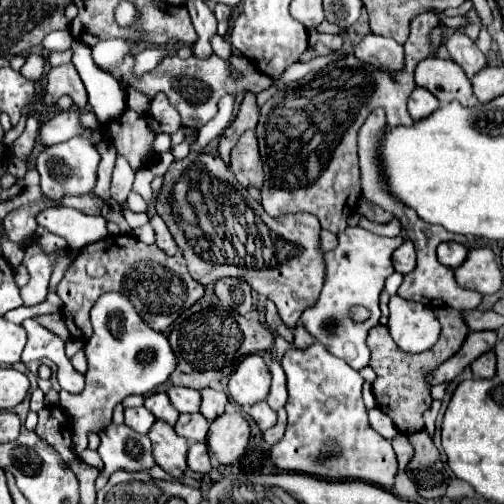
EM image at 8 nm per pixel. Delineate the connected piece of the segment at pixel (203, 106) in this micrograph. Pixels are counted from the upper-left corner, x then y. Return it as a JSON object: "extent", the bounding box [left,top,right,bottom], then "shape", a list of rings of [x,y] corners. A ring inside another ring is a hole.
{"extent":[111,54,271,128],"shape":[[[129,54],[123,58],[123,64],[115,70],[111,70],[111,76],[123,86],[123,88],[135,88],[143,92],[145,96],[153,98],[155,94],[163,92],[167,94],[171,106],[181,114],[183,126],[187,128],[203,128],[215,114],[217,114],[217,102],[229,92],[241,94],[247,90],[255,90],[257,94],[271,86],[271,78],[263,74],[257,66],[253,66],[245,56],[231,56],[229,60],[221,60],[217,54],[211,54],[209,58],[197,58],[191,56],[187,60],[181,60],[179,56],[165,56],[157,68],[151,72],[145,72],[143,76],[133,74],[135,56]],[[231,70],[239,72],[239,78],[233,78]]]}

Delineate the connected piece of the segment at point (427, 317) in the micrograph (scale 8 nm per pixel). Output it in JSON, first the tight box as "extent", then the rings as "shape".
{"extent":[387,294,441,352],"shape":[[[393,294],[389,300],[389,310],[391,316],[387,328],[401,350],[425,352],[437,342],[441,326],[431,308],[417,302],[407,302]]]}

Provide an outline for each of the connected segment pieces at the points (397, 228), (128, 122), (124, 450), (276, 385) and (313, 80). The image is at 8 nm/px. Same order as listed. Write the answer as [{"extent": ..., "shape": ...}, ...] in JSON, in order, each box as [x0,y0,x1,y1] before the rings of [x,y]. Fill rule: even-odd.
[{"extent":[359,218,401,236],"shape":[[[361,218],[359,224],[381,236],[399,236],[399,232],[401,232],[401,224],[395,218],[389,224],[375,224],[375,222],[369,222],[367,218]]]},{"extent":[107,108,155,170],"shape":[[[127,108],[117,120],[107,124],[107,136],[117,148],[117,154],[125,156],[133,170],[143,168],[151,160],[151,144],[155,134],[147,126],[143,114]]]},{"extent":[99,422,155,474],"shape":[[[111,422],[99,432],[99,438],[99,456],[105,462],[105,474],[113,474],[115,470],[141,472],[155,466],[149,436],[137,434],[127,424]]]},{"extent":[267,362,287,410],"shape":[[[279,362],[271,364],[271,374],[273,374],[273,384],[271,384],[271,392],[267,396],[267,404],[273,410],[279,410],[285,402],[287,402],[287,386],[285,386],[285,372],[281,368]]]},{"extent":[257,12,439,234],"shape":[[[423,12],[411,20],[411,34],[405,42],[405,68],[397,74],[387,74],[377,66],[361,62],[355,54],[343,54],[337,62],[327,64],[319,72],[307,74],[299,82],[281,84],[279,90],[261,106],[261,118],[257,124],[259,152],[263,160],[265,180],[261,188],[261,204],[267,214],[287,212],[319,212],[319,222],[325,230],[339,234],[347,228],[347,218],[355,212],[359,202],[359,166],[357,166],[357,130],[367,114],[379,106],[387,112],[387,126],[413,124],[407,112],[407,98],[415,88],[413,70],[417,62],[437,54],[437,46],[431,44],[431,30],[439,26],[439,18],[431,12]]]}]

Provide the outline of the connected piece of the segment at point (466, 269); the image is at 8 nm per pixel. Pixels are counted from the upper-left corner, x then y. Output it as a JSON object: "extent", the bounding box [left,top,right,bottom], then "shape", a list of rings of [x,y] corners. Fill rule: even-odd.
{"extent":[455,248,503,294],"shape":[[[473,248],[467,256],[467,262],[455,270],[455,278],[463,288],[481,294],[495,294],[503,286],[503,268],[493,250]]]}

